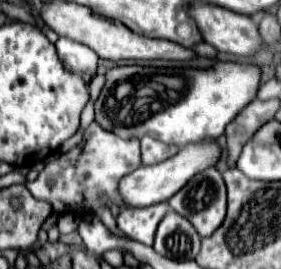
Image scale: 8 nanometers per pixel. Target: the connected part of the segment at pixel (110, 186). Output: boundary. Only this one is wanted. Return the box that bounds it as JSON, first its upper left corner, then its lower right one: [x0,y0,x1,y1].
[25,123,139,215]

